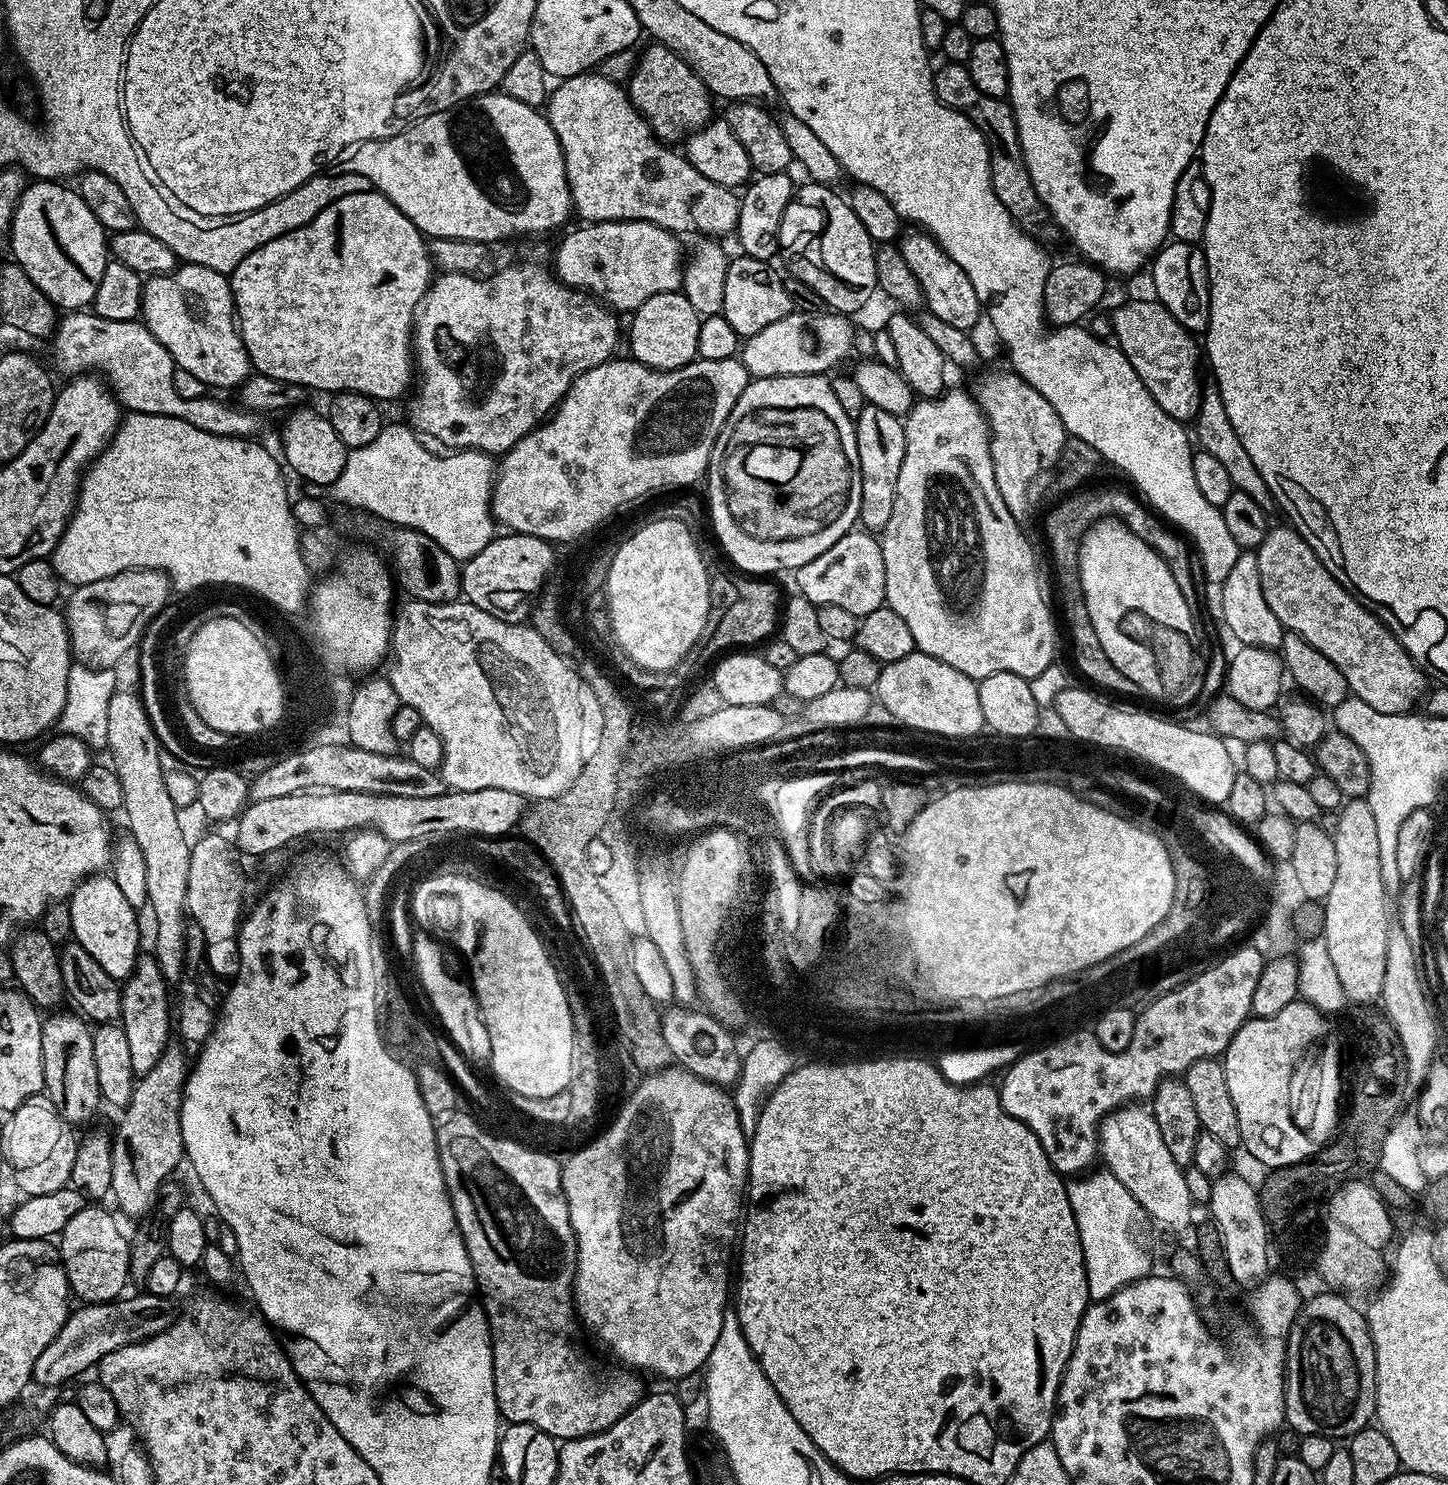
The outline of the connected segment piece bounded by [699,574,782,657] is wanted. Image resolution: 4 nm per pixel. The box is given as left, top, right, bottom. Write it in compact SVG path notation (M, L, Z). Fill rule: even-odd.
M752 574L731 575L734 593L732 604L729 604L721 619L717 620L716 625L713 625L712 632L707 632L704 629L700 635L699 647L704 648L706 655L715 657L717 654L724 654L729 650L756 646L752 645L756 643L759 645L775 633L772 632L775 628L777 631L778 621L782 616L782 596L780 600L779 590L768 580L771 579L757 578Z

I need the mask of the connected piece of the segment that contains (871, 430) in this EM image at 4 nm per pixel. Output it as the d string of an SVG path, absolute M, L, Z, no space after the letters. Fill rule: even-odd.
M865 403L862 414L854 422L858 466L862 474L862 502L859 523L873 534L883 533L894 506L894 490L898 490L898 473L902 471L902 458L906 454L906 438L901 417L890 414L878 406Z

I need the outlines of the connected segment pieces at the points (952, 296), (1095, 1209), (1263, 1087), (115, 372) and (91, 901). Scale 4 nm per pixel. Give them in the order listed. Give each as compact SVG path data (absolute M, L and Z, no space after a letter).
M923 230L912 231L916 232L905 231L899 237L898 247L914 278L918 278L918 286L922 286L927 311L937 315L947 325L971 333L972 327L982 320L982 305L970 278L966 278L966 270L962 270L962 266L958 266L958 262L954 262L954 258L950 258L946 250L942 250L933 236Z
M1107 1170L1089 1171L1067 1181L1070 1210L1074 1210L1074 1222L1078 1226L1078 1238L1082 1242L1082 1258L1086 1270L1089 1301L1105 1300L1135 1280L1153 1271L1148 1248L1140 1227L1146 1224L1142 1206Z
M1296 998L1292 1003L1285 1006L1284 1009L1278 1010L1278 1014L1274 1014L1270 1017L1260 1017L1249 1018L1244 1025L1239 1028L1234 1034L1234 1038L1230 1042L1230 1046L1224 1051L1223 1062L1224 1069L1226 1070L1226 1086L1230 1089L1230 1099L1234 1102L1234 1110L1238 1110L1238 1130L1240 1131L1240 1143L1242 1145L1243 1151L1248 1151L1254 1159L1260 1164L1265 1164L1265 1169L1271 1170L1273 1168L1285 1168L1291 1164L1303 1164L1305 1160L1309 1159L1313 1155L1314 1145L1312 1140L1300 1132L1298 1126L1291 1118L1291 1108L1290 1108L1290 1080L1293 1070L1296 1068L1297 1064L1300 1063L1302 1057L1305 1055L1304 1048L1308 1048L1312 1043L1315 1042L1316 1036L1320 1036L1324 1032L1324 1020L1326 1020L1325 1013L1321 1012L1319 1009L1314 1008L1311 1004L1307 1004L1304 1000Z
M72 310L59 317L54 335L51 337L52 356L56 359L56 368L68 374L100 373L106 377L106 383L112 389L117 400L128 412L142 414L162 414L182 418L182 422L190 422L190 426L198 426L198 430L206 430L206 434L219 436L242 436L256 438L264 428L265 417L259 412L252 412L239 403L227 404L224 400L215 400L212 394L205 394L198 400L184 400L176 389L175 362L170 358L166 346L150 334L150 330L139 319L130 321L107 321L98 317L92 310Z
M108 874L87 876L74 889L67 906L72 923L72 940L79 943L110 978L117 982L127 980L128 975L136 969L138 953L141 951L140 924L136 921L137 909L126 902L122 890L118 890L118 882L114 882Z

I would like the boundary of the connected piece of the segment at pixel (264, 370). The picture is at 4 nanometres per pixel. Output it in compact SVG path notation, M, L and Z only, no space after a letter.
M375 190L362 194L346 194L346 198L338 198L338 202L326 206L326 210L318 214L318 218L306 222L306 226L294 230L291 236L274 238L274 242L266 242L266 246L242 258L242 262L238 262L238 266L230 273L240 337L246 346L253 369L259 375L278 378L291 384L301 384L305 390L317 388L320 392L328 392L327 394L357 392L363 396L370 396L377 402L396 400L413 387L412 325L416 319L416 308L420 304L420 299L426 294L428 285L433 279L434 265L428 254L428 240L424 233L416 229L414 222L410 222L410 218L406 218L406 214L402 214L402 210L398 210L398 206L390 202L390 198Z

